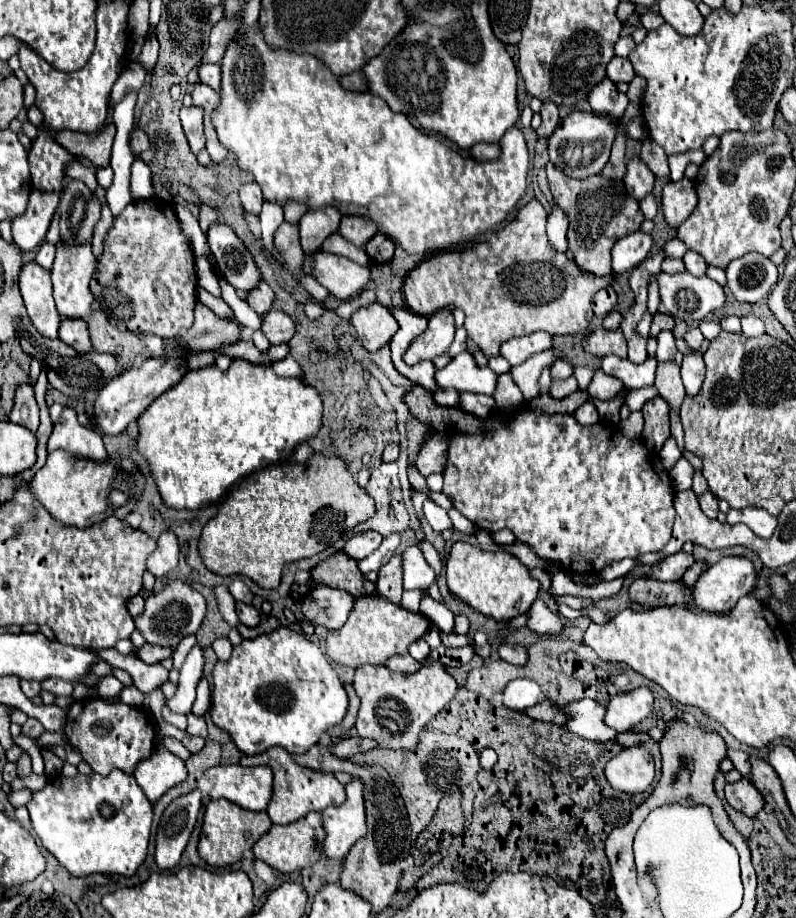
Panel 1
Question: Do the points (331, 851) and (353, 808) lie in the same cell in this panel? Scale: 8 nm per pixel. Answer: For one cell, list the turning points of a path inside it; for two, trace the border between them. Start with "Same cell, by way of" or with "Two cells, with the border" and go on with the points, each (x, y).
Same cell, by way of (337, 829)

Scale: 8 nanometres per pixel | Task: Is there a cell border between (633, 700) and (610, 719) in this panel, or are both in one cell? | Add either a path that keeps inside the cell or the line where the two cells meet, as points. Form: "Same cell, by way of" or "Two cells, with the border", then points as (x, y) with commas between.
Same cell, by way of (623, 714)

